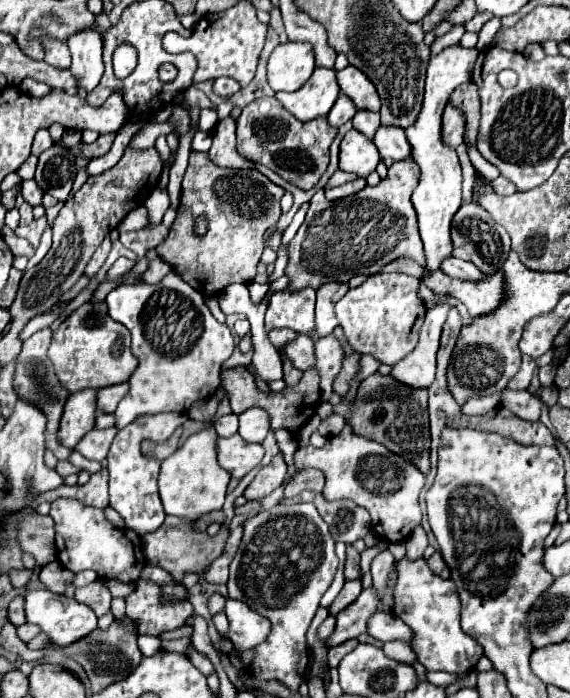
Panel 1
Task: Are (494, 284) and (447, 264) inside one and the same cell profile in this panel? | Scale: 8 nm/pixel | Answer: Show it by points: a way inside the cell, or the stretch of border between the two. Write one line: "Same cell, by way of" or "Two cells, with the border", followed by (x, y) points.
Two cells, with the border (438, 271), (442, 272), (443, 274), (449, 275), (450, 277), (461, 279), (462, 281), (481, 281), (482, 279), (485, 279), (487, 276)

